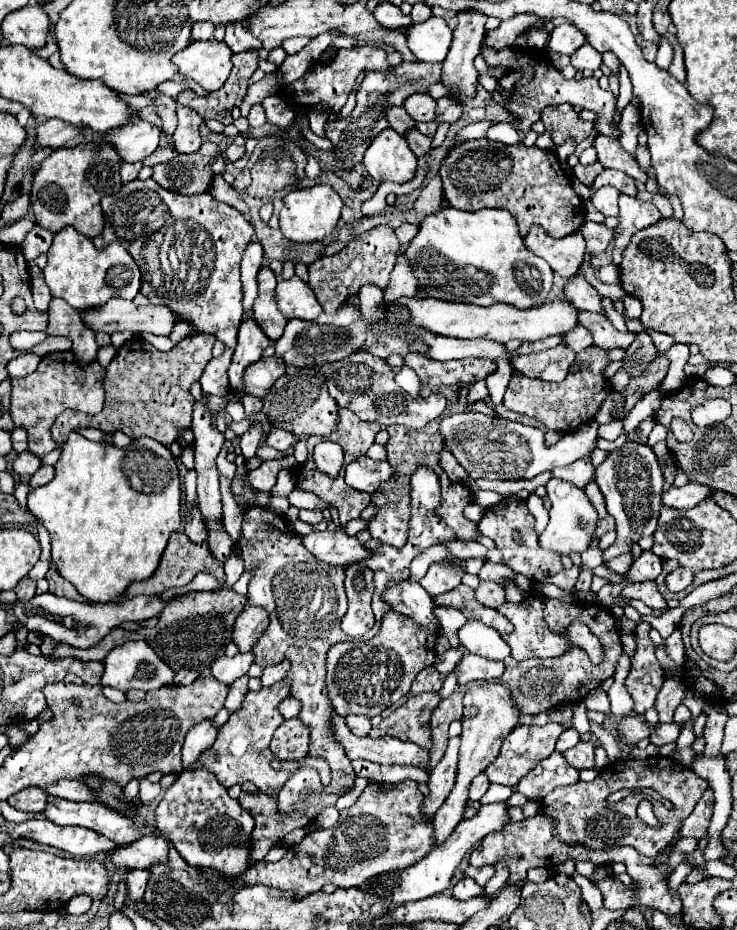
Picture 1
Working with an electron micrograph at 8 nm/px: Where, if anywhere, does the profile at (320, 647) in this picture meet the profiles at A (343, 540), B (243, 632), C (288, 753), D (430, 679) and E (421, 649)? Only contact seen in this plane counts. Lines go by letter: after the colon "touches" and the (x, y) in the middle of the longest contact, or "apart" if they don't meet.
A: touches (311, 552)
B: touches (267, 622)
C: touches (309, 732)
D: apart
E: touches (325, 677)

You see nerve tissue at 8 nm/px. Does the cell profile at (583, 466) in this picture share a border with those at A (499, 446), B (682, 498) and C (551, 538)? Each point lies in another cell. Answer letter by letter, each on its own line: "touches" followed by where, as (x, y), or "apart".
A: touches (571, 462)
B: apart
C: touches (568, 481)

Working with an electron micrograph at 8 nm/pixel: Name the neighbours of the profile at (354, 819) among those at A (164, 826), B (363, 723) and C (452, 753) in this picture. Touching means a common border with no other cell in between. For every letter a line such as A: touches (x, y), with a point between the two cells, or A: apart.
A: touches (241, 874)
B: apart
C: touches (419, 810)

